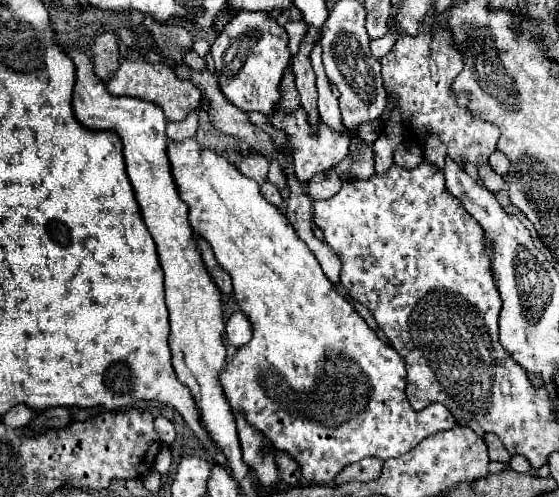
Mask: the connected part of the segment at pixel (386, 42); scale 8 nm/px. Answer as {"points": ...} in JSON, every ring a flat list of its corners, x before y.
{"points":[[388,25,388,33,384,37,380,37,380,39,372,41,370,49,372,49,372,53,374,53,376,59,382,59,386,53,392,51,392,47,394,47,396,41,398,41,398,29,394,25]]}

